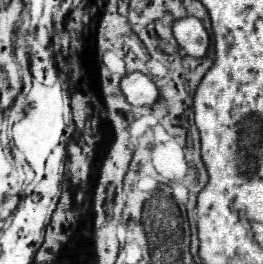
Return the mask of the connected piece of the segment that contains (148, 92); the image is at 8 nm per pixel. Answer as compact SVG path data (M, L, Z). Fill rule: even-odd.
M143 72L125 74L121 80L121 90L127 102L133 106L151 106L159 98L157 84Z

